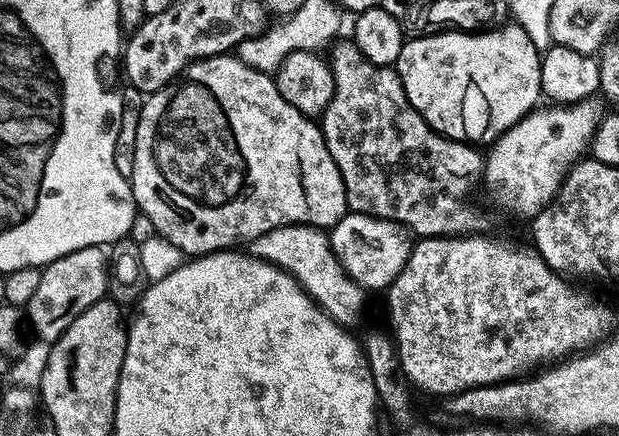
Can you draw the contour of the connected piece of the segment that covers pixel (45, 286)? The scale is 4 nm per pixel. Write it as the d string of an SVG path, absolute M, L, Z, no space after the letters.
M86 246L82 250L74 250L54 262L43 265L40 268L40 273L42 279L38 281L38 291L34 293L34 298L30 298L28 303L26 320L30 328L32 324L33 330L42 339L54 342L67 330L70 322L74 322L74 318L78 318L78 314L82 314L82 310L90 310L90 306L94 306L94 302L105 299L106 293L109 291L110 256L103 247Z

